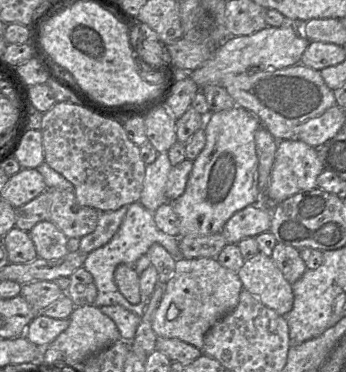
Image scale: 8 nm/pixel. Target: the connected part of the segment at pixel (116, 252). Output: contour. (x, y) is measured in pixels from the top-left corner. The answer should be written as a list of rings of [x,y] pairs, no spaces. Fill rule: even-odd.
[[[141,203],[130,204],[118,231],[105,245],[89,252],[83,263],[83,267],[92,275],[97,289],[93,304],[97,307],[121,305],[141,318],[147,302],[140,301],[140,303],[133,305],[126,300],[114,281],[115,269],[122,263],[133,265],[141,256],[147,254],[153,244],[163,246],[175,259],[182,258],[178,239],[160,231],[155,224],[154,213]]]

